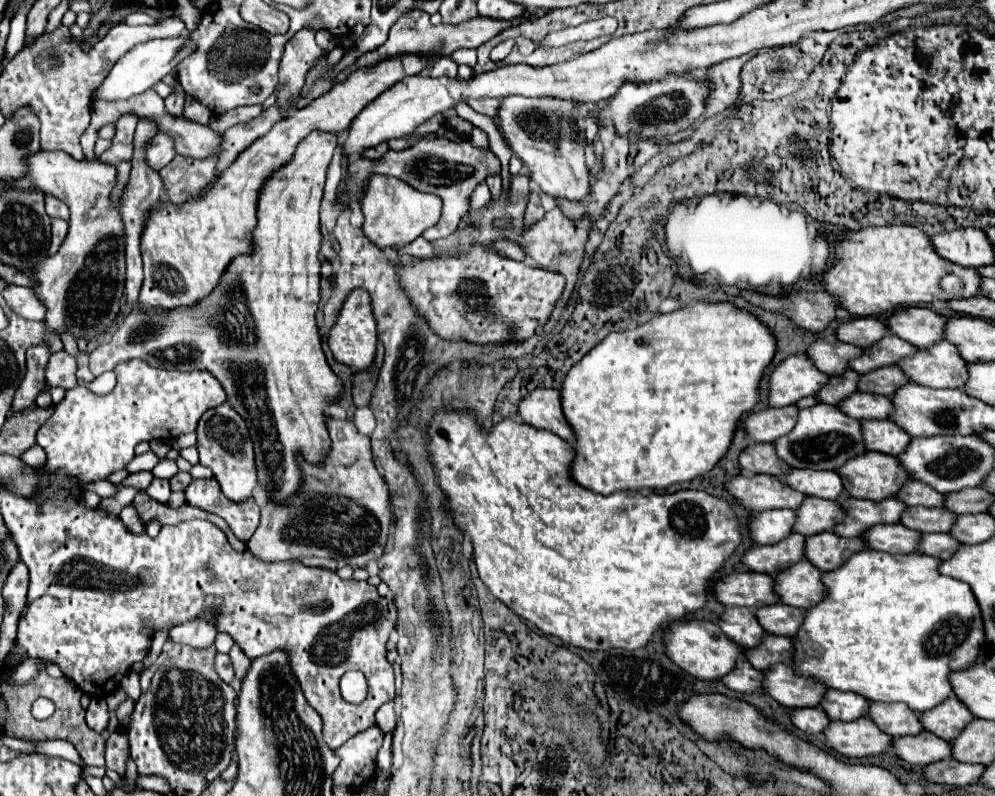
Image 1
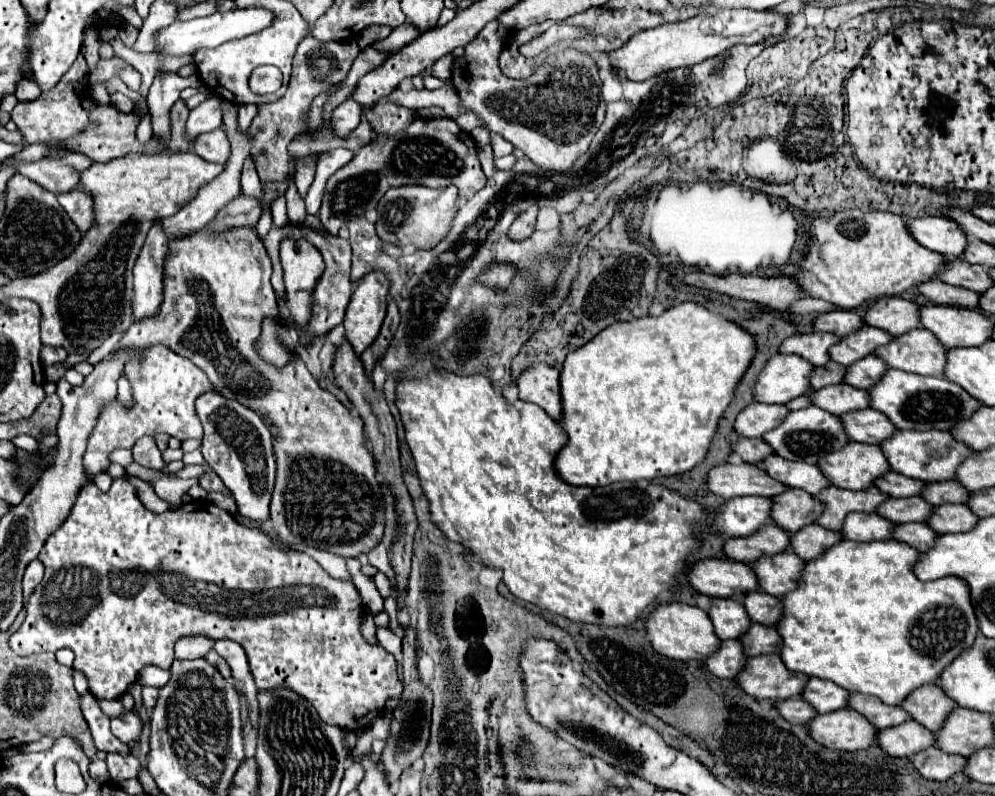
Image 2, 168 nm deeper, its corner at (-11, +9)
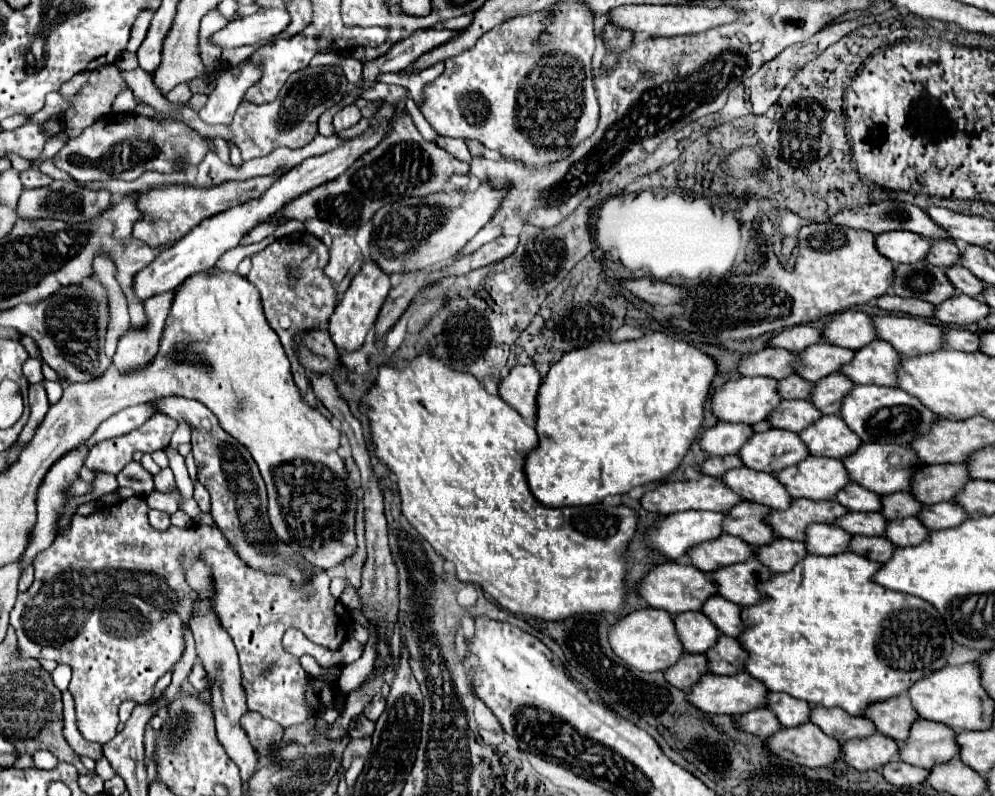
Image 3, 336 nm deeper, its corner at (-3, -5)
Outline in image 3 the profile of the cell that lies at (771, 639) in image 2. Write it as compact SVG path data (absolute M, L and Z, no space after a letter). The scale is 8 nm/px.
M721 634L717 644L707 652L707 658L713 674L737 674L745 668L747 650L735 638Z

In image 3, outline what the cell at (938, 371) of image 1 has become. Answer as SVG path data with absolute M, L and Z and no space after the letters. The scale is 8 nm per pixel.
M875 340L869 346L857 350L853 364L845 364L841 374L849 376L855 384L895 386L895 368L899 368L899 360L903 360L903 356L899 356L891 344Z

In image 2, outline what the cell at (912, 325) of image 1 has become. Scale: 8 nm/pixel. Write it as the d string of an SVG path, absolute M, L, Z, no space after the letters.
M895 296L879 298L865 310L863 322L867 326L881 328L893 336L899 336L919 326L919 322L915 322L915 310L919 310L915 302L895 298Z

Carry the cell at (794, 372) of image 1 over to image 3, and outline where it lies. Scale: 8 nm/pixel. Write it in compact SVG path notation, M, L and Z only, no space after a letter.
M739 378L723 384L713 400L713 414L723 422L757 424L781 404L775 378Z

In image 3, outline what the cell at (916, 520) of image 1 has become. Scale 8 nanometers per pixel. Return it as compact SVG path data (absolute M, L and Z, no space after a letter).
M849 512L835 524L851 534L863 536L883 536L883 530L887 530L887 520L883 520L881 512Z

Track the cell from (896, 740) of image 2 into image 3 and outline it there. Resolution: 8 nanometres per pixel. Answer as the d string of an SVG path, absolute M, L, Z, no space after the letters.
M873 734L861 740L843 744L843 758L855 770L879 770L893 756L899 756L899 744L883 734Z

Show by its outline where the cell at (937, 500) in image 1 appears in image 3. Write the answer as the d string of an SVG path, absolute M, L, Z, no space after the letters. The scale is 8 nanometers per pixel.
M855 482L847 484L847 488L843 488L837 494L837 502L851 510L859 510L859 512L879 512L879 508L883 508L879 504L879 494L867 492L867 488L863 488Z

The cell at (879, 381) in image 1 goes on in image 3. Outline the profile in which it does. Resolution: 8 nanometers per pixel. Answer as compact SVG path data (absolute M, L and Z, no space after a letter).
M839 372L831 374L815 384L811 402L823 414L839 414L839 404L843 402L843 396L847 396L847 392L851 388L855 388L855 384L851 384L851 380L847 380L845 376L839 376Z

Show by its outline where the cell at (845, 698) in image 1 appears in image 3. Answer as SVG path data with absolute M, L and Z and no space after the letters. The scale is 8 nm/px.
M771 692L767 696L767 708L779 718L779 722L787 728L799 726L809 722L807 712L811 712L811 706L805 700L795 700L793 696L787 694L775 694Z

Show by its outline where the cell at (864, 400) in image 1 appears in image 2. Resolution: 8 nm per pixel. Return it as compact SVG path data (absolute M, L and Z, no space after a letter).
M831 384L819 390L813 390L809 396L813 406L819 406L825 412L831 412L835 416L867 408L867 390L855 390L847 384Z

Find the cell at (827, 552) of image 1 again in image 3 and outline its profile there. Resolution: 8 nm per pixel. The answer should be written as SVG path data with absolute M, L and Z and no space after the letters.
M777 538L769 546L757 548L757 560L763 562L771 572L789 572L799 560L807 556L807 546L803 542L791 542Z

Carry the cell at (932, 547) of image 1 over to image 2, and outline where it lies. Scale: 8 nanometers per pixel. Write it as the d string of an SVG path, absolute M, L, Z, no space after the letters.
M897 524L893 528L893 538L897 542L905 542L905 544L917 548L919 552L923 552L923 550L931 548L937 534L933 530L927 530L925 524Z

